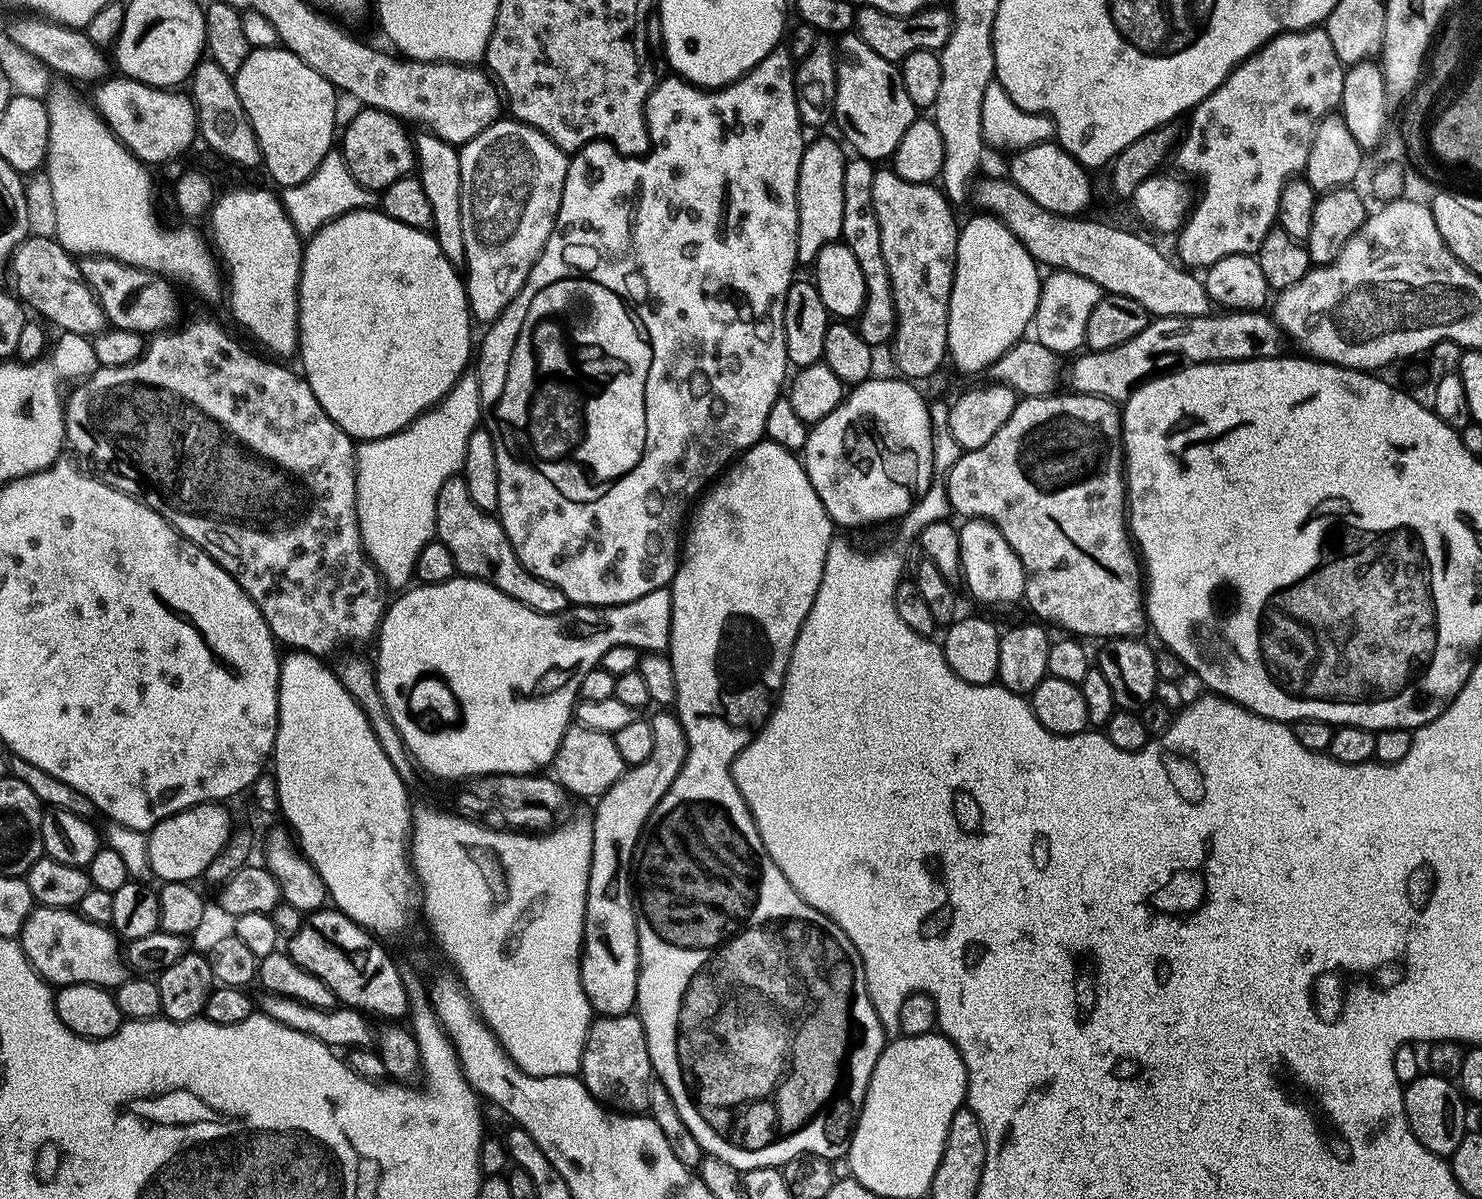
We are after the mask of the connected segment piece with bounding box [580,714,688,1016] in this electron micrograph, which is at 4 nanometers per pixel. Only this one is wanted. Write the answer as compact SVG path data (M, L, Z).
M660 714L651 717L656 745L650 762L625 773L605 796L601 796L596 808L596 820L591 821L594 830L592 847L592 874L588 883L588 927L584 937L584 954L580 966L582 982L592 1003L593 1013L600 1016L627 1016L637 1007L638 986L640 985L640 925L642 917L638 911L638 889L634 879L634 869L638 864L638 853L642 841L652 824L652 816L666 798L670 786L679 778L687 764L688 738L676 714Z

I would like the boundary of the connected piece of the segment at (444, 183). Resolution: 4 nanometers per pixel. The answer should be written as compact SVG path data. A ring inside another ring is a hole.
M431 134L415 137L418 157L418 177L430 200L435 222L434 235L442 246L442 254L451 264L460 266L466 261L466 234L462 230L462 162L460 153L453 145Z

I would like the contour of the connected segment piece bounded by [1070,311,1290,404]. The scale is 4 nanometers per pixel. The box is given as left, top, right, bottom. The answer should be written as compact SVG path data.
M1235 311L1228 312L1222 315L1226 316L1216 316L1217 314L1209 314L1207 316L1199 316L1198 318L1192 319L1182 319L1180 317L1159 317L1153 321L1145 331L1142 332L1136 339L1132 339L1131 342L1127 343L1126 346L1118 347L1113 351L1108 352L1097 352L1089 353L1088 356L1081 355L1077 357L1078 359L1072 366L1070 370L1070 380L1075 388L1073 388L1079 395L1090 395L1090 396L1101 396L1104 399L1110 400L1115 404L1127 403L1129 397L1132 396L1135 388L1142 383L1155 377L1157 374L1171 371L1175 369L1179 364L1225 364L1225 363L1240 363L1242 361L1248 360L1270 360L1270 359L1281 359L1287 355L1287 348L1290 347L1288 338L1286 334L1281 330L1279 324L1276 323L1275 319L1271 316L1265 315L1266 313L1261 311Z

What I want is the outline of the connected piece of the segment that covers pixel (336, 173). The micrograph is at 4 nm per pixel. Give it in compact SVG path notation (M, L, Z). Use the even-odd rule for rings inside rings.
M336 150L323 160L322 166L302 186L287 188L281 195L287 216L294 222L300 236L306 240L316 236L325 225L348 212L367 209L368 199L370 199L368 189L362 187L352 176L343 155Z

